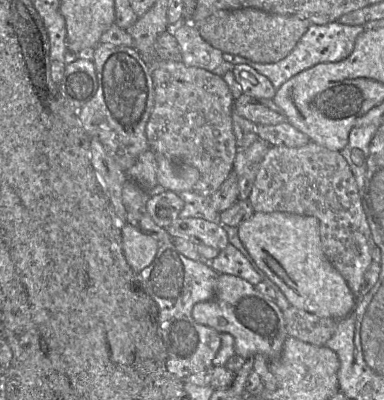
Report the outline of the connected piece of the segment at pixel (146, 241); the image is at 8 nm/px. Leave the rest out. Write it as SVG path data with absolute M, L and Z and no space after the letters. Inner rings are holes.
M129 223L121 227L121 234L126 260L138 274L153 262L158 252L159 242Z

